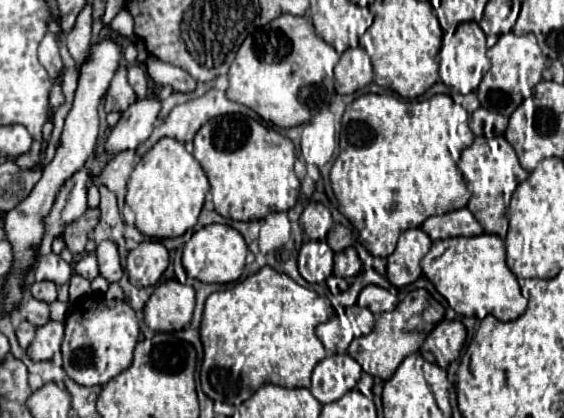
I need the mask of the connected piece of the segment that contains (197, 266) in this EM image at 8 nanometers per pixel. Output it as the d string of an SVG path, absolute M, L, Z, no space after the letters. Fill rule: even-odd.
M210 224L202 230L194 232L192 238L184 246L182 264L186 268L186 274L190 278L202 280L202 282L216 282L216 284L228 284L236 282L242 276L244 264L246 264L248 246L238 230L234 230L228 224Z

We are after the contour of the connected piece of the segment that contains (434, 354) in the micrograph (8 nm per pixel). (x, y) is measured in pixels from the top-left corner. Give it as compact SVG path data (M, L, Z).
M442 320L424 340L420 354L430 364L448 368L460 356L460 350L466 340L466 328L460 320Z

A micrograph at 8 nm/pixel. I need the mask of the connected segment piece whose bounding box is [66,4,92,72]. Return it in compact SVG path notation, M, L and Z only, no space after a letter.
M86 4L82 8L82 12L76 18L74 28L66 34L66 44L68 44L68 52L76 62L76 70L80 72L86 56L88 56L88 48L90 48L90 32L92 32L92 6Z

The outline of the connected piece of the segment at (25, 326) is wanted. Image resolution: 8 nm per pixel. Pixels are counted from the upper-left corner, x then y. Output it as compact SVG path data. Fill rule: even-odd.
M20 322L20 326L16 328L16 336L18 336L18 342L20 342L20 346L22 346L22 350L26 350L28 348L28 344L32 342L32 338L34 338L34 332L36 332L36 328L30 324L30 322Z

